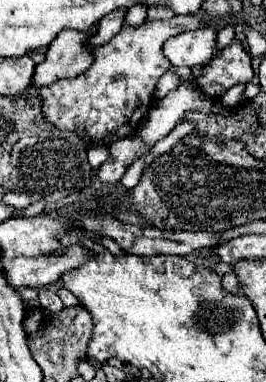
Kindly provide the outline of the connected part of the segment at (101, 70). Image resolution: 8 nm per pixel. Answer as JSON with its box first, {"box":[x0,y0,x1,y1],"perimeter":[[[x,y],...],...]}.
{"box":[38,16,202,146],"perimeter":[[[174,16],[172,20],[154,20],[138,28],[122,28],[108,44],[92,50],[94,62],[84,74],[54,82],[38,92],[44,120],[62,132],[76,134],[90,146],[110,146],[120,138],[130,138],[154,102],[160,76],[170,68],[162,54],[162,44],[180,32],[202,26],[200,16]]]}

